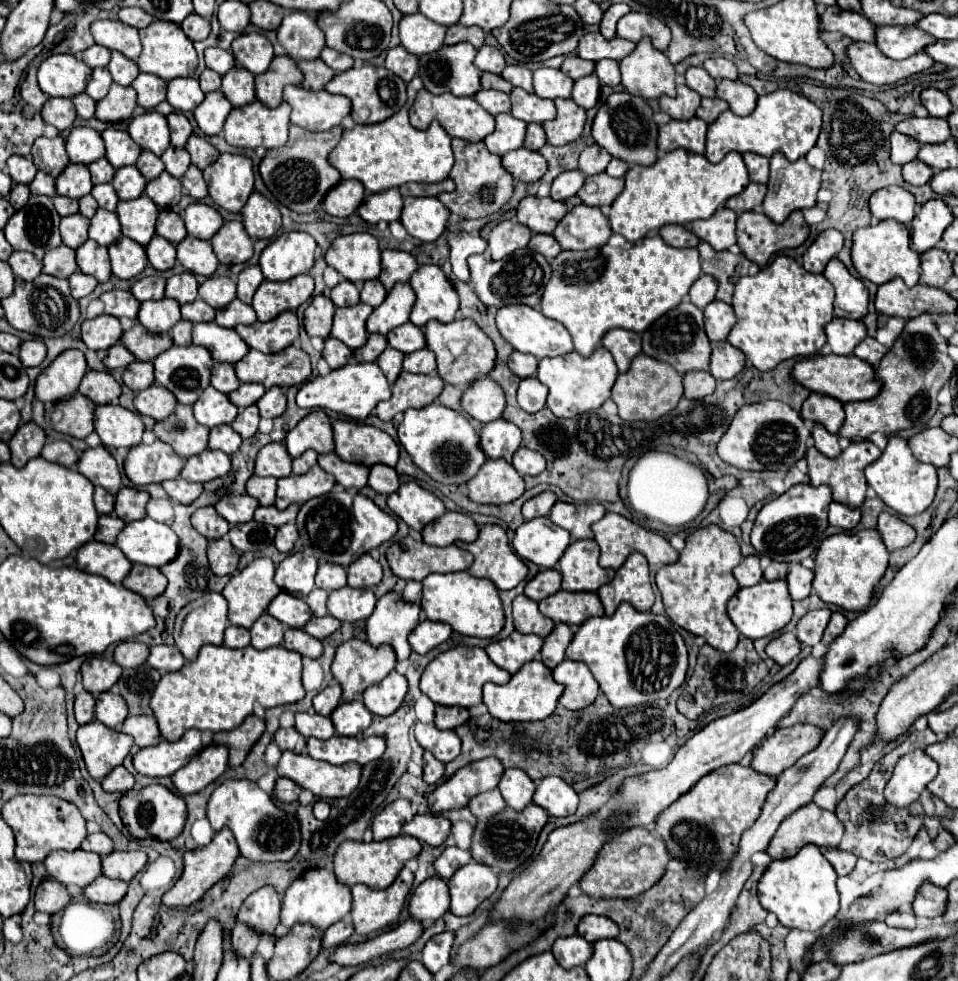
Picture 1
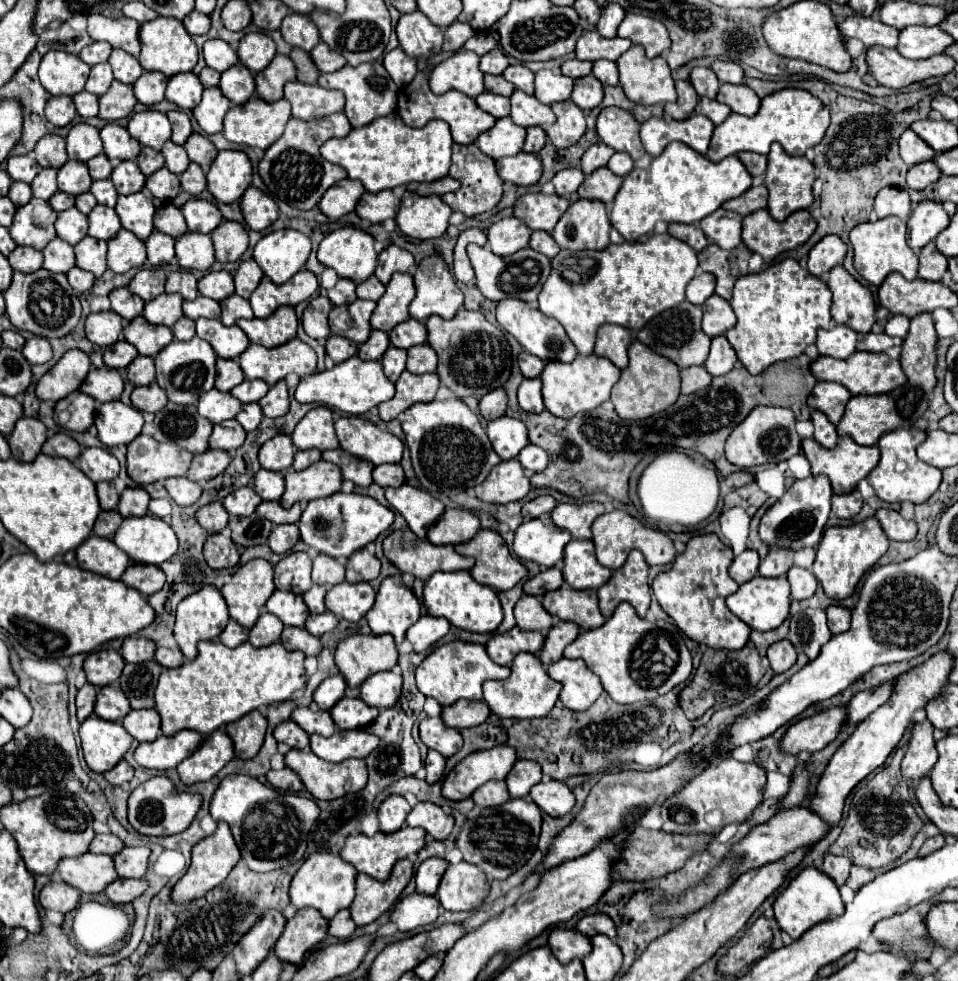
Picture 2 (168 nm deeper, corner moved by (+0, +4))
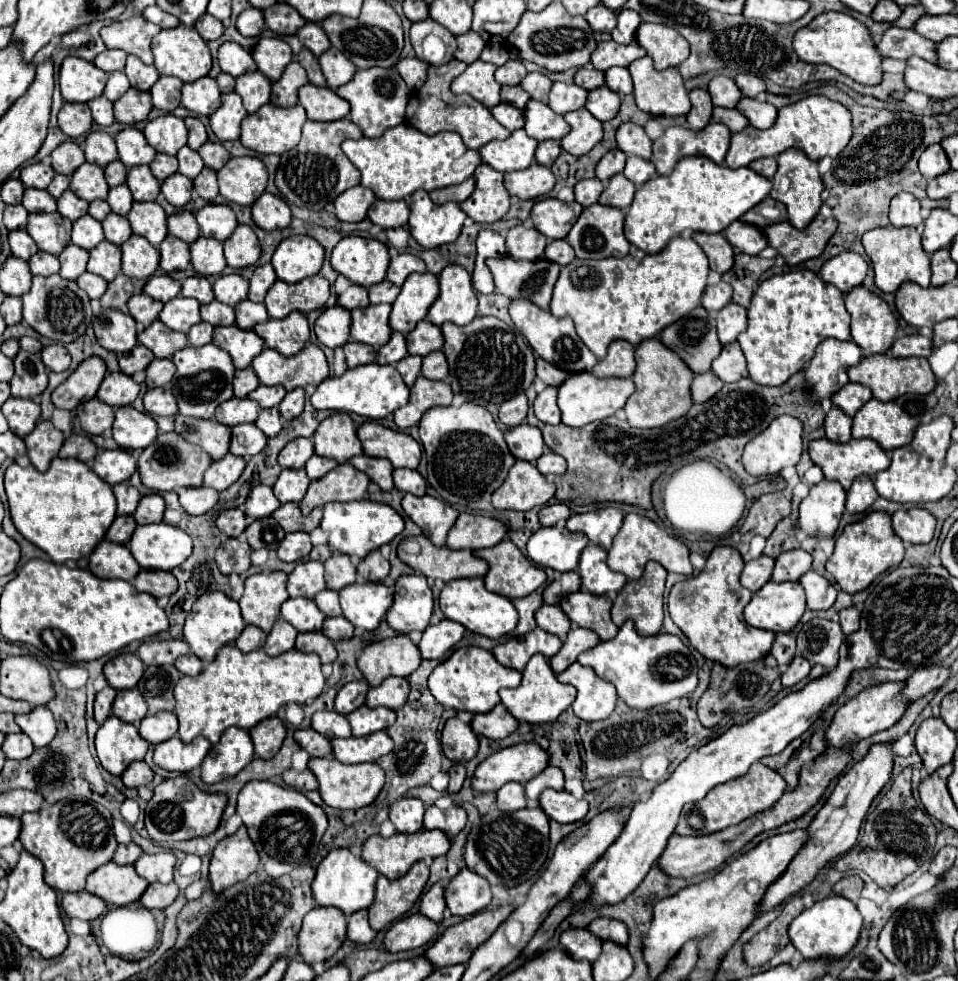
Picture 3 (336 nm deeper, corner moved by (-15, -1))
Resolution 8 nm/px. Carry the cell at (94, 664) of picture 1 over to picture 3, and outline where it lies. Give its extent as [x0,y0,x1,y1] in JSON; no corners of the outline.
[103,653,145,689]

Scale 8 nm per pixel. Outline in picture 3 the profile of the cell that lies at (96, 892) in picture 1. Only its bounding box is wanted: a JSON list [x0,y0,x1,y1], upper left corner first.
[139,883,179,909]

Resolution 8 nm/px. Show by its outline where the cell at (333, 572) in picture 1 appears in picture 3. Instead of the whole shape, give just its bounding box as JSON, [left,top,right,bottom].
[323,553,357,591]

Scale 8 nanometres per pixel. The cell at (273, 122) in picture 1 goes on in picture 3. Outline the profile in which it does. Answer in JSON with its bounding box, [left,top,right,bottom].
[239,103,307,155]

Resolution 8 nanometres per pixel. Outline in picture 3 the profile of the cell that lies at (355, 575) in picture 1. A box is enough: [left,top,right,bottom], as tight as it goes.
[357,549,389,581]

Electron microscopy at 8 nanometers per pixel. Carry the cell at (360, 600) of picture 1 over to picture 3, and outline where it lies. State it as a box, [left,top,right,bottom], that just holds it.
[339,583,393,631]

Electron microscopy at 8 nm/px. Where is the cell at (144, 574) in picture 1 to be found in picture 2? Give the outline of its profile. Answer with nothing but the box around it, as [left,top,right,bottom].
[122,564,166,596]

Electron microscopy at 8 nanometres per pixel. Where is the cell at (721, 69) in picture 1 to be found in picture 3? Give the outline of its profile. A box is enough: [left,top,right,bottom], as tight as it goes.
[735,73,765,97]

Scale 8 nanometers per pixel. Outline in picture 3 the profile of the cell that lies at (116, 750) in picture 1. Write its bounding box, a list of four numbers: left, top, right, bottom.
[95,715,149,775]

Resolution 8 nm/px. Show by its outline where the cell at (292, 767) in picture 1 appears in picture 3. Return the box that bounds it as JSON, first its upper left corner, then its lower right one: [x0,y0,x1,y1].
[309,757,385,809]

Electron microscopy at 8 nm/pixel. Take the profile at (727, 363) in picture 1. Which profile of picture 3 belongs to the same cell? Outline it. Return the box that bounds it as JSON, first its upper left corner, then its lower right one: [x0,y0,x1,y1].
[711,343,745,383]

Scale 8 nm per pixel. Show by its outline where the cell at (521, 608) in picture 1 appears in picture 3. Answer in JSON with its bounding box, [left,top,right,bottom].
[535,603,571,639]

